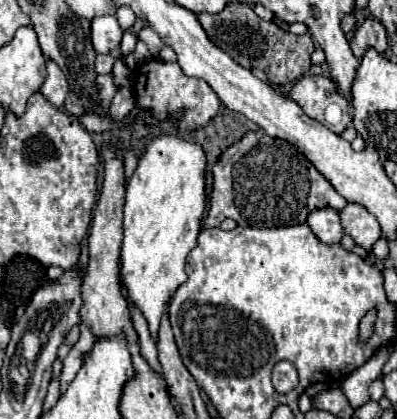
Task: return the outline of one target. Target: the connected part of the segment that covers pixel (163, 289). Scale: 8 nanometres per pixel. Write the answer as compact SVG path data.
M159 135L149 141L143 159L139 161L125 193L123 205L123 247L121 247L121 279L129 301L143 313L149 323L149 333L157 341L157 329L169 299L175 289L187 281L185 259L197 245L201 231L201 217L205 211L205 151L199 143L185 141L175 135Z

